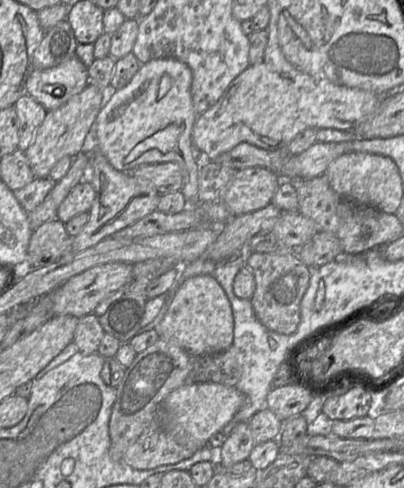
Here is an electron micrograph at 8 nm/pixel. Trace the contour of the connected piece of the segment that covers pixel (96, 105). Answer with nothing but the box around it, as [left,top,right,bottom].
[25,84,110,178]

